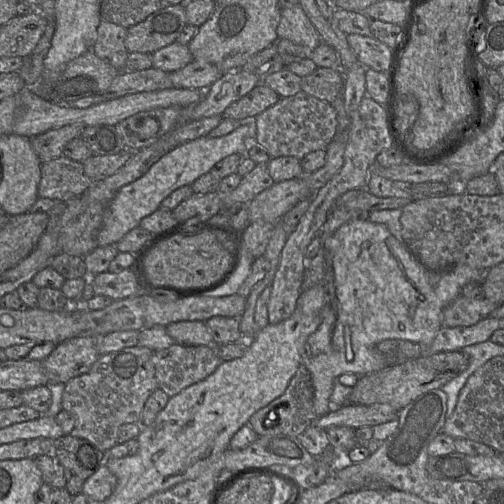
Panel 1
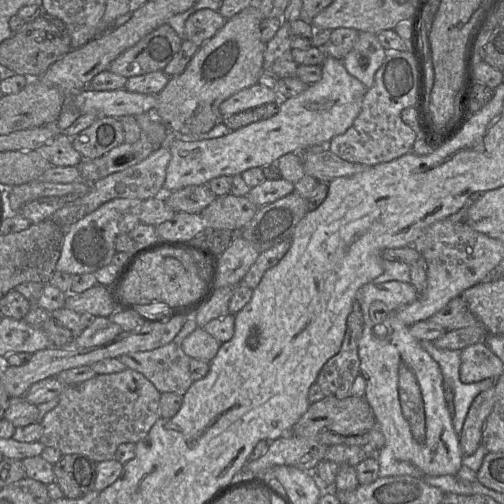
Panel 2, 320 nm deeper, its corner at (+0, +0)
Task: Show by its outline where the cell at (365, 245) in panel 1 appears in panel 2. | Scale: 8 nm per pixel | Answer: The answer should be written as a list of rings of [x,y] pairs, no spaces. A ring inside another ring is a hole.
[[[371,281],[358,291],[358,305],[363,316],[363,332],[358,341],[360,359],[360,375],[366,379],[365,399],[371,406],[376,422],[384,437],[385,446],[394,453],[396,459],[406,461],[417,467],[424,476],[457,475],[462,467],[463,453],[460,447],[460,437],[455,432],[451,413],[448,409],[443,376],[438,363],[420,345],[420,341],[410,333],[410,328],[398,317],[397,311],[416,301],[419,295],[411,283],[388,281],[376,283]],[[380,301],[387,308],[386,319],[380,323],[386,328],[385,336],[373,334],[370,317],[370,306]]]

